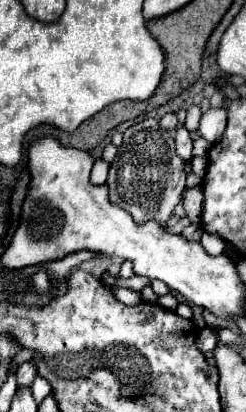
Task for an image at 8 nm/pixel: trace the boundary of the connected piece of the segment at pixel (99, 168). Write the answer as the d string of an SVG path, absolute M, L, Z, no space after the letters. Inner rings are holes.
M103 159L95 161L93 171L91 171L91 183L93 183L93 185L103 185L105 179L107 179L107 169L109 169L109 165L107 165Z

